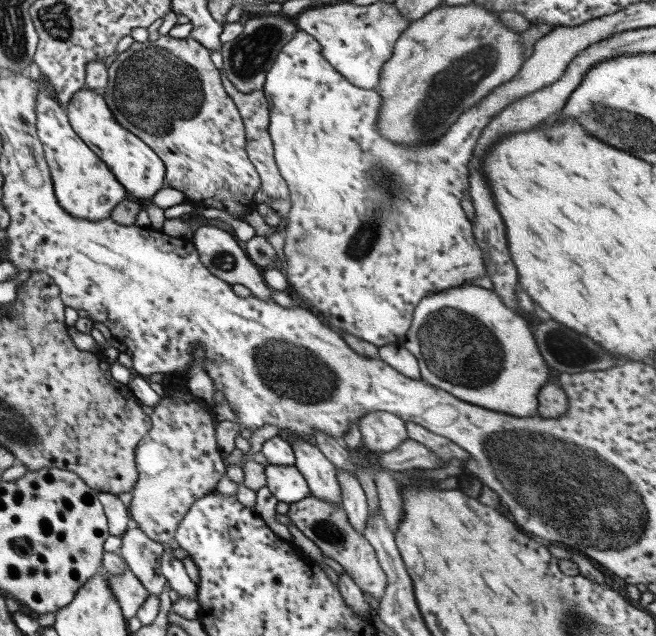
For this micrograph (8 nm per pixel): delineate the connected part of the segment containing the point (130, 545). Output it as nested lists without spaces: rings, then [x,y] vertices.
[[[139,527],[127,528],[117,549],[122,562],[150,596],[158,597],[167,585],[160,573],[160,558],[165,544],[153,542]]]

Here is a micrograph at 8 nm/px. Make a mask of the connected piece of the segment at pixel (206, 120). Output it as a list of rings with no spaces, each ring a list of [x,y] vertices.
[[[158,35],[145,42],[133,41],[125,51],[119,53],[111,64],[107,66],[107,84],[104,88],[102,97],[104,98],[109,112],[113,115],[113,119],[115,119],[121,127],[129,131],[129,133],[139,138],[139,141],[145,143],[146,146],[162,161],[164,164],[164,183],[166,187],[183,192],[183,195],[185,195],[192,204],[195,204],[200,208],[217,208],[217,210],[227,212],[228,216],[243,221],[244,218],[249,216],[255,209],[256,201],[253,199],[253,195],[257,192],[257,189],[259,189],[259,175],[257,174],[253,163],[248,160],[245,153],[244,127],[242,126],[240,114],[238,113],[232,98],[224,91],[219,72],[209,58],[209,53],[207,48],[201,46],[190,36],[183,39],[177,39],[169,35]]]

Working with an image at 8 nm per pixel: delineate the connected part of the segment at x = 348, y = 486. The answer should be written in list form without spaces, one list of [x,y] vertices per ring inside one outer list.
[[[337,469],[335,478],[341,493],[341,507],[346,512],[346,517],[352,527],[362,535],[366,516],[368,515],[364,490],[360,487],[356,477],[349,471]]]

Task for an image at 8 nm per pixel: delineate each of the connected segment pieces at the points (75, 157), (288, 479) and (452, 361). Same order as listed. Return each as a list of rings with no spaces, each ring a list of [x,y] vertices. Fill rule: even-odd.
[[[48,91],[36,96],[35,130],[52,180],[57,204],[76,219],[95,222],[109,217],[111,209],[125,199],[125,190],[107,166],[87,148],[71,129],[66,111]]]
[[[264,465],[264,484],[269,492],[279,501],[290,505],[310,494],[303,475],[294,465]]]
[[[459,285],[423,297],[413,309],[411,326],[401,346],[416,358],[420,378],[437,389],[487,410],[516,417],[539,416],[536,396],[548,382],[548,367],[537,350],[527,322],[505,306],[493,290]]]

